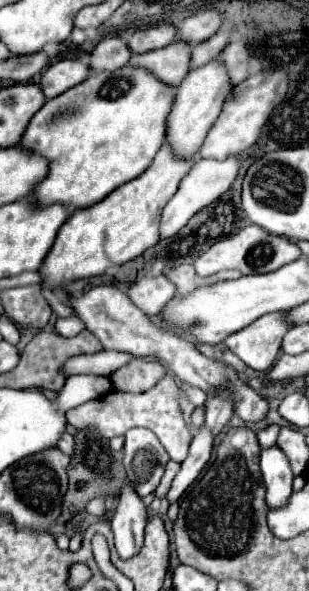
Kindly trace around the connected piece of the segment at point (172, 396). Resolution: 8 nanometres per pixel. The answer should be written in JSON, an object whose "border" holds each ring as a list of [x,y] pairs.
{"border":[[[164,375],[164,379],[158,381],[154,385],[154,389],[150,389],[146,393],[140,393],[140,395],[134,395],[134,393],[106,393],[100,399],[94,399],[94,401],[88,401],[86,405],[70,409],[66,419],[76,429],[96,427],[100,431],[100,435],[106,437],[106,439],[112,439],[116,435],[124,435],[132,427],[146,427],[146,429],[156,433],[156,437],[160,439],[160,443],[168,451],[170,459],[182,463],[188,455],[192,433],[186,427],[186,423],[182,419],[182,413],[180,413],[180,405],[178,405],[178,395],[180,393],[182,391],[174,383],[174,379],[170,375]]]}

